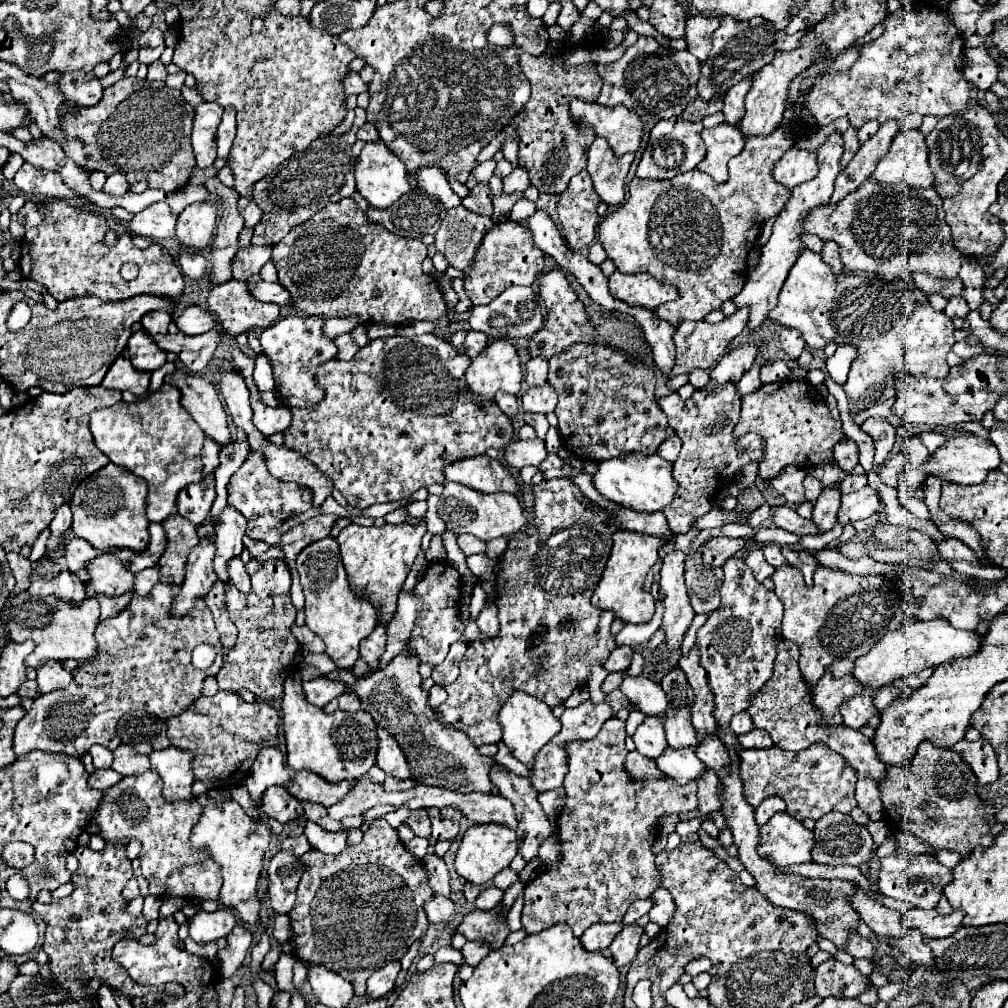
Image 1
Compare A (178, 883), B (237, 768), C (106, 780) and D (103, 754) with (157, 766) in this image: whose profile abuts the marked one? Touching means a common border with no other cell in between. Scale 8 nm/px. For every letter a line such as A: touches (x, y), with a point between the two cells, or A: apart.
A: touches (162, 789)
B: touches (192, 760)
C: apart
D: apart

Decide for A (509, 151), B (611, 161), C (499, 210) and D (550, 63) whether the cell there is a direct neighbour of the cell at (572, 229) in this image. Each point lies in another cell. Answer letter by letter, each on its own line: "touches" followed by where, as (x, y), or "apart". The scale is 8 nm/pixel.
A: apart
B: touches (593, 185)
C: apart
D: touches (570, 180)

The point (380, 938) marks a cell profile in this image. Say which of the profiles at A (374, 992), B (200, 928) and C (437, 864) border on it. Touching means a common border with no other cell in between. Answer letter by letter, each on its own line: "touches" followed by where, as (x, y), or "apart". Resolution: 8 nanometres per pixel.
A: touches (374, 971)
B: apart
C: touches (427, 877)

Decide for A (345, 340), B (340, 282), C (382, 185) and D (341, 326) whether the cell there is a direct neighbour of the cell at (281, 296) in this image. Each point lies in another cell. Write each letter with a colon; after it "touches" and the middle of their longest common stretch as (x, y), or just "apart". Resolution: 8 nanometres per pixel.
A: apart
B: touches (287, 292)
C: apart
D: apart

